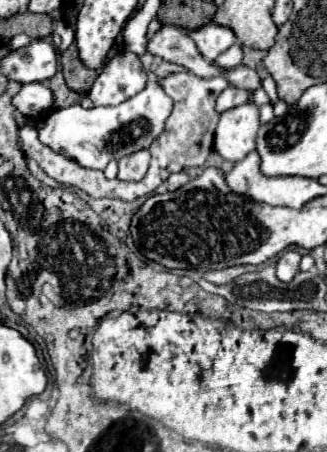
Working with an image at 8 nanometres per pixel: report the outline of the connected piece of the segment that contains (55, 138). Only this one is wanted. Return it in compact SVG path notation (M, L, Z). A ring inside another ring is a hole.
M149 53L141 57L147 71L147 85L141 93L115 107L83 109L81 105L71 105L67 109L57 109L43 121L45 127L39 129L39 139L47 147L75 159L79 165L89 169L105 169L107 163L113 159L119 161L125 155L149 149L149 145L163 133L173 103L159 85L155 73L149 69L151 59L153 57Z

